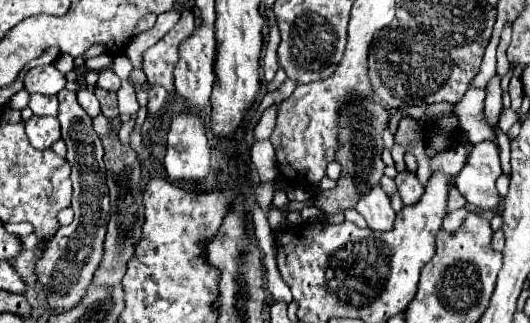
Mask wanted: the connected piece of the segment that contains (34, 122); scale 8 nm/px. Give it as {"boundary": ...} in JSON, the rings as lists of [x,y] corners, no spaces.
{"boundary":[[[31,117],[27,121],[27,137],[35,149],[47,149],[61,137],[57,117]]]}

